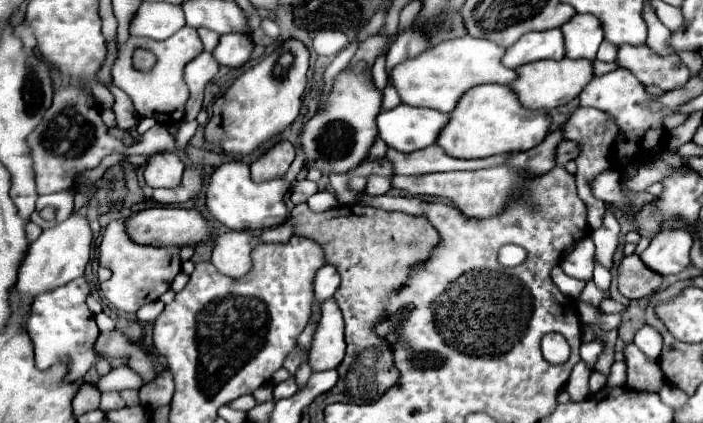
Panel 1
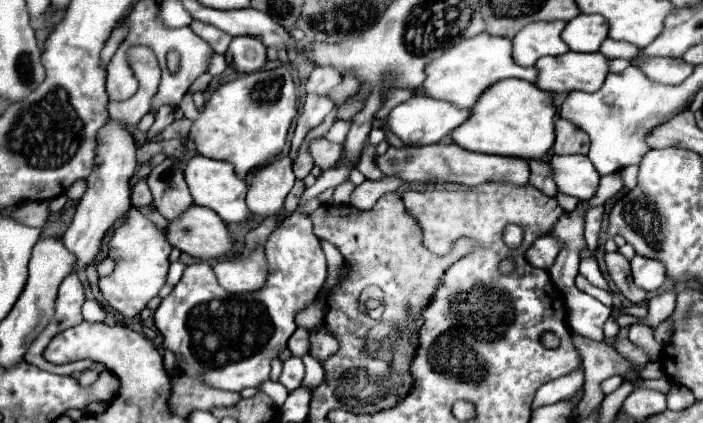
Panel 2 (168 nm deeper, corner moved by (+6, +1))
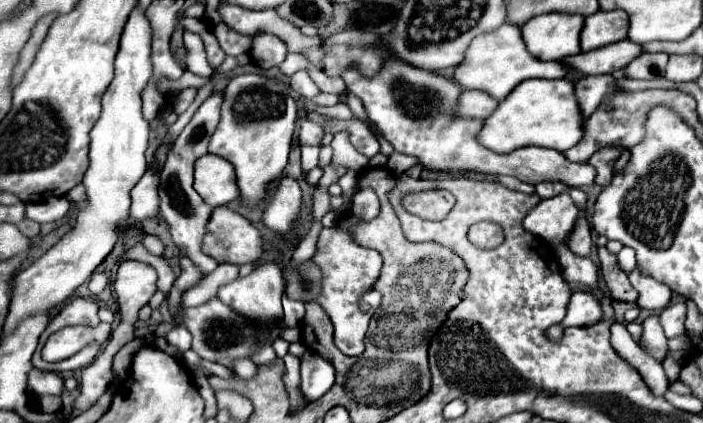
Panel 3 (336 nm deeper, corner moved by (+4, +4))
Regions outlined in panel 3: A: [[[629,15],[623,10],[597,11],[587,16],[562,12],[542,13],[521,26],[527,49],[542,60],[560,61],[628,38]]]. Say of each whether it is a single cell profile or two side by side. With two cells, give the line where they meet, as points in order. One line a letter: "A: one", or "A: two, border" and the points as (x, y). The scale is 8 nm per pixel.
A: two, border (585, 17), (579, 34), (579, 45), (582, 51)

